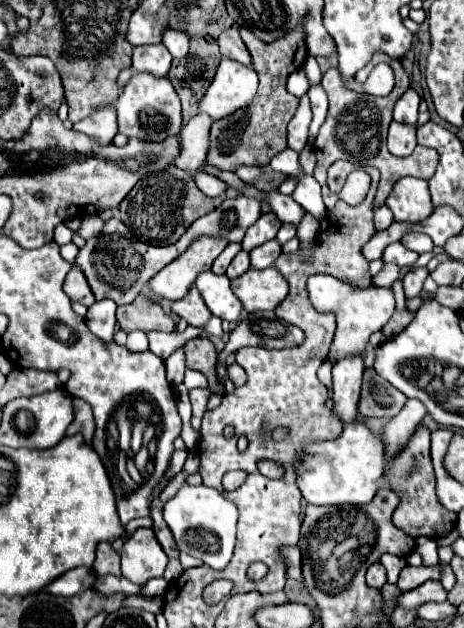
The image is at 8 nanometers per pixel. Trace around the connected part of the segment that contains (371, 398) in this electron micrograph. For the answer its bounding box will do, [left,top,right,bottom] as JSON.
[358,367,406,417]

